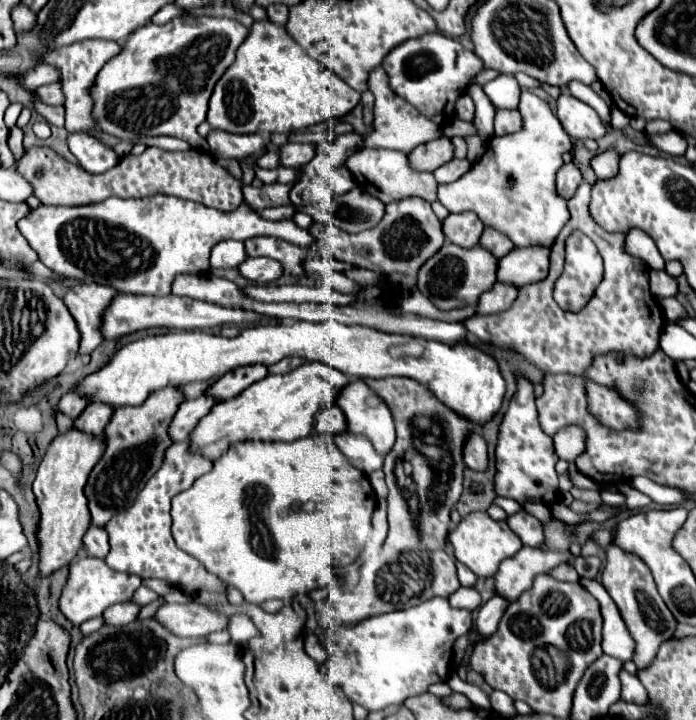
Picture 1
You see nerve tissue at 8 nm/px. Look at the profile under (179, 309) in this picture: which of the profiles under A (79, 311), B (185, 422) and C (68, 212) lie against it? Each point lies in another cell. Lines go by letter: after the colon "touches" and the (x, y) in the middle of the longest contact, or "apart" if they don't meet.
A: touches (101, 315)
B: apart
C: touches (144, 294)

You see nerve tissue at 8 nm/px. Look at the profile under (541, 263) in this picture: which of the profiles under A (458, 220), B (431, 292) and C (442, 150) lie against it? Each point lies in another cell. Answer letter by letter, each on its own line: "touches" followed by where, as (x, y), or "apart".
A: apart
B: touches (497, 269)
C: apart

